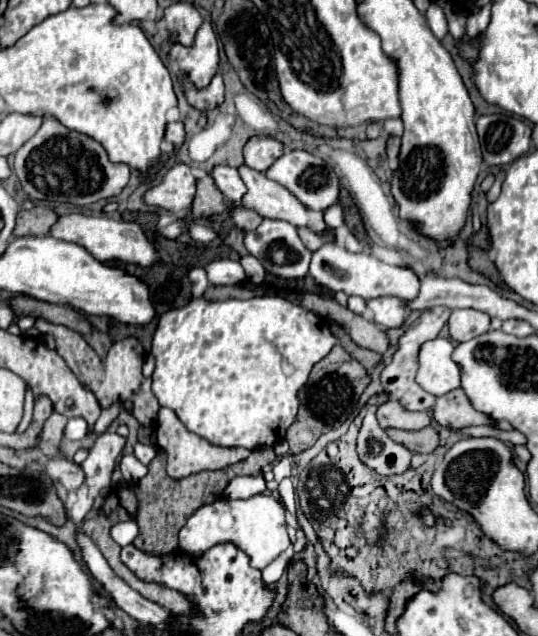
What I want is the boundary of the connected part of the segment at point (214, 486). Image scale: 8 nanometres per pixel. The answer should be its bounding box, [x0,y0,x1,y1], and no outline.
[133,447,275,553]

